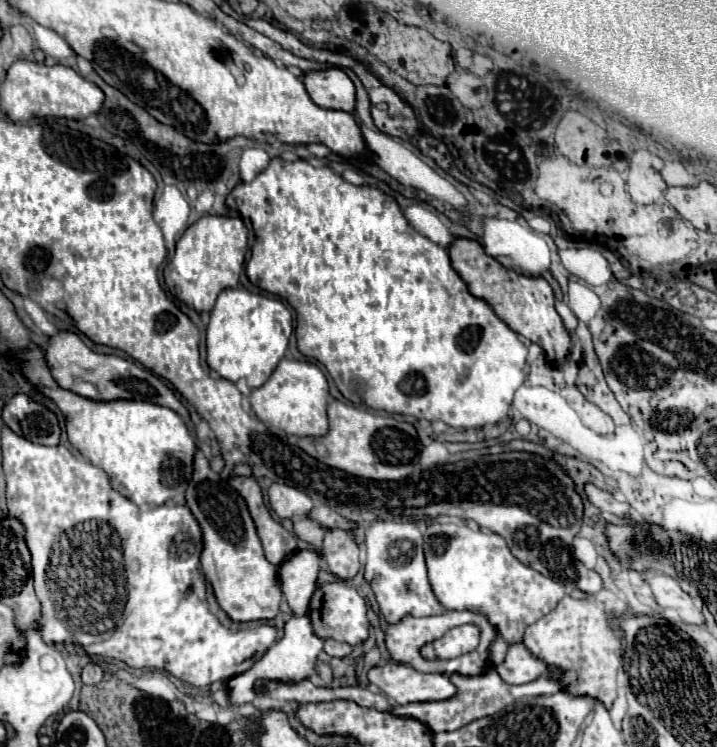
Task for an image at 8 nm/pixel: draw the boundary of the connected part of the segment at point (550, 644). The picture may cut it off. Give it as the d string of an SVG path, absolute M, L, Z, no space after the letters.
M565 595L551 613L527 627L525 647L555 673L567 693L599 699L611 709L617 697L617 673L621 669L623 647L621 637L607 621L607 609L601 601L579 601Z

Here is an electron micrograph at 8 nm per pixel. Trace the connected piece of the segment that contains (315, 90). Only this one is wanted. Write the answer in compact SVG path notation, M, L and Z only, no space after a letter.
M329 67L325 71L303 73L303 83L313 99L323 109L355 109L355 85L339 67Z

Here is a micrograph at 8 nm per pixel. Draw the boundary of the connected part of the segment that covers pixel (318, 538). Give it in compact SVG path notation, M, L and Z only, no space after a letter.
M299 517L299 519L295 519L295 521L293 521L293 531L295 531L295 535L297 535L299 539L311 543L315 549L319 549L321 543L323 543L323 533L325 533L325 529L323 529L317 521L313 521L313 519L309 519L309 517Z

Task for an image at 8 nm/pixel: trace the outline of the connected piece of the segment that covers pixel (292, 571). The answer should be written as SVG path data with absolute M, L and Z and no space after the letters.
M301 549L279 565L281 591L295 615L305 615L319 573L319 553Z

